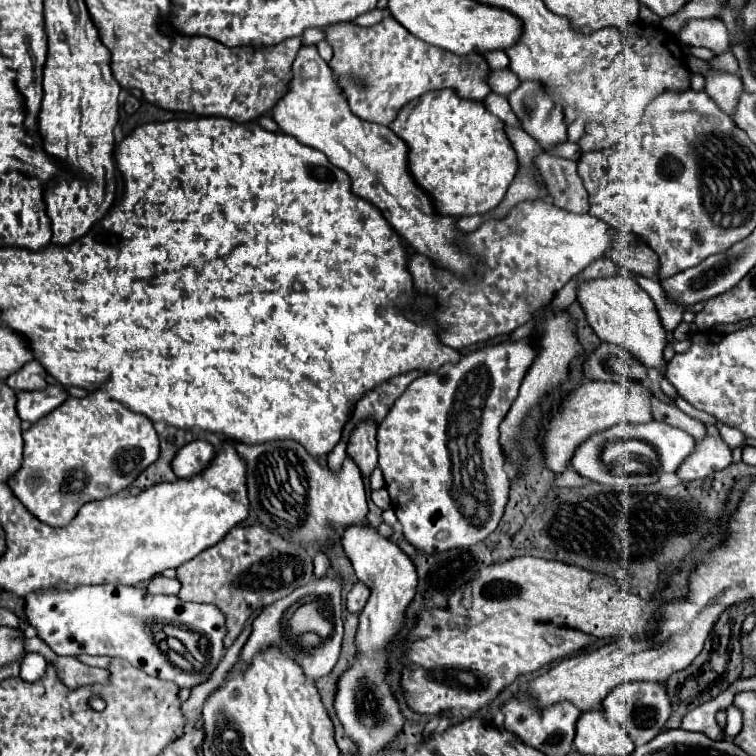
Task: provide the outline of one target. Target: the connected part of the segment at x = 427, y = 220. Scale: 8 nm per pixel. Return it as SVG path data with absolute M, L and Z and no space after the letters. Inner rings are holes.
M301 45L293 63L293 71L295 79L291 81L289 93L275 105L271 113L281 131L295 137L303 145L311 145L313 149L323 151L335 167L347 171L351 177L351 193L371 201L415 251L427 255L439 267L469 275L473 271L475 259L455 245L455 239L461 235L455 229L455 219L437 215L429 195L425 195L425 191L415 185L407 169L405 141L399 139L389 127L359 121L359 117L351 113L347 99L341 95L335 83L333 71L319 57L315 45ZM307 61L315 61L319 73L305 79L303 65Z

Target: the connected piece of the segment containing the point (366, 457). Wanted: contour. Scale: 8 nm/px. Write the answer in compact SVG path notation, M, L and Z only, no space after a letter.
M373 419L359 421L351 435L347 445L347 455L353 457L361 473L367 477L377 467L377 423Z

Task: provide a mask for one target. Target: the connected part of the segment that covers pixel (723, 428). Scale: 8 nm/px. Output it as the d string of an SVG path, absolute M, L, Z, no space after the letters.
M717 421L715 427L719 429L721 437L727 439L727 445L729 445L731 449L733 449L733 447L743 447L743 439L745 439L745 435L743 435L741 431L737 431L735 427L729 427L729 425L721 423L721 421Z

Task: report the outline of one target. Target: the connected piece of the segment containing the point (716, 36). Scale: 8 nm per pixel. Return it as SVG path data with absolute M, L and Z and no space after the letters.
M691 19L685 23L677 39L683 47L705 47L715 53L715 57L723 55L725 49L729 49L729 35L727 29L719 19Z

